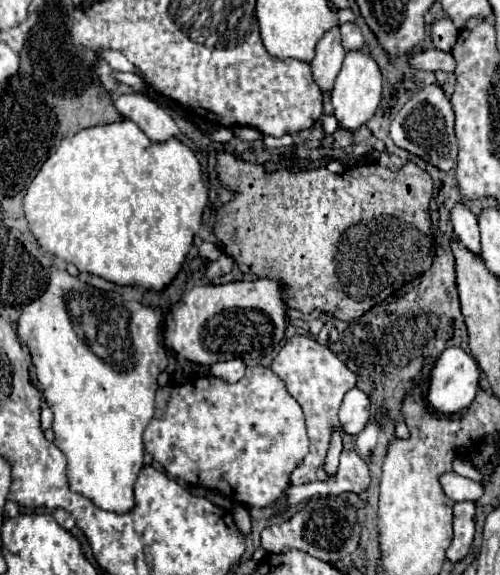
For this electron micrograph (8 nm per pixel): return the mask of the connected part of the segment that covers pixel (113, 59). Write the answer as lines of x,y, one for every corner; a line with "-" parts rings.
100,49
100,51
96,51
96,55
100,57
100,59
104,59
112,69
118,69
118,71
132,71
132,73
138,73
136,71
136,67
120,53
120,51
104,51
104,49

